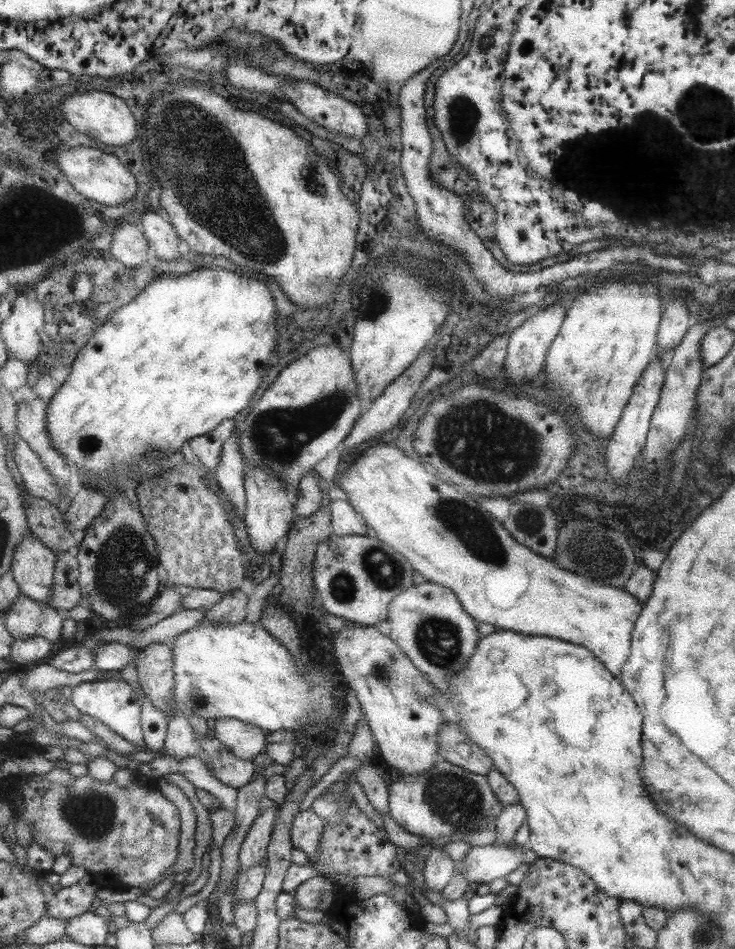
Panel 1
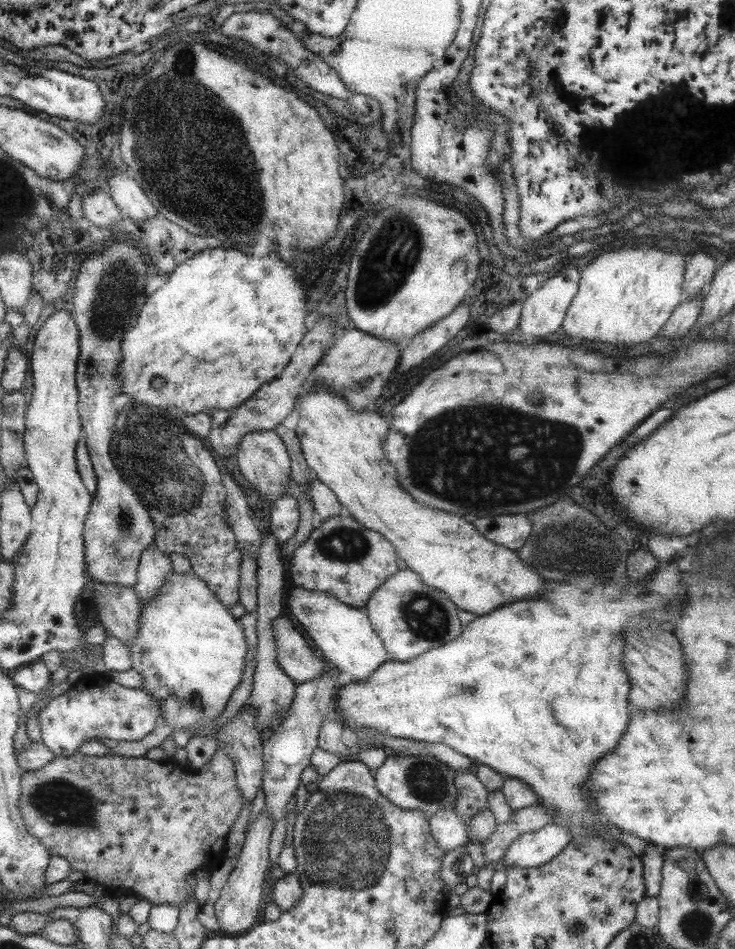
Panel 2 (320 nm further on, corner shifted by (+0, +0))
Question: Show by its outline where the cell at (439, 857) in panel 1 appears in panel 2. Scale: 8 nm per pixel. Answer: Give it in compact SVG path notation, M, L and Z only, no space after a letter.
M453 808L435 811L428 820L433 838L444 853L469 842L466 826Z

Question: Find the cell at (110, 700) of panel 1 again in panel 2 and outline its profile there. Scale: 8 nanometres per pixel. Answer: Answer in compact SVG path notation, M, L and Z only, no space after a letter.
M107 674L84 675L69 690L51 699L40 712L43 743L56 758L69 758L83 742L111 739L119 742L141 741L158 728L161 721L159 701L141 686L126 688L113 682Z

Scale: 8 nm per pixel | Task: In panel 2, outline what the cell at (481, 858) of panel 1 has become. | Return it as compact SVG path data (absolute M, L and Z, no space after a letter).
M553 822L530 833L520 834L505 850L497 866L513 865L519 868L535 868L549 862L561 853L570 841L567 827Z

